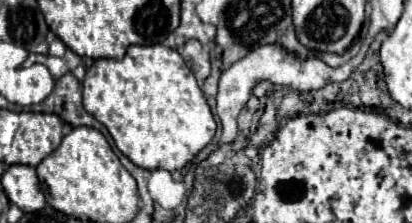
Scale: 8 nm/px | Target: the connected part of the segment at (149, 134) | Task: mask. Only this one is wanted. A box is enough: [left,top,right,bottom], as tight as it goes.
[83,46,215,170]

